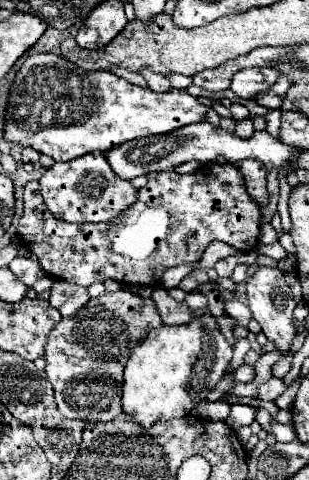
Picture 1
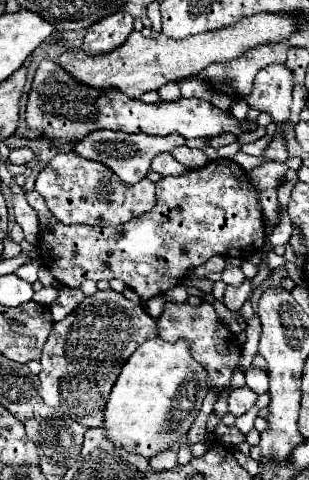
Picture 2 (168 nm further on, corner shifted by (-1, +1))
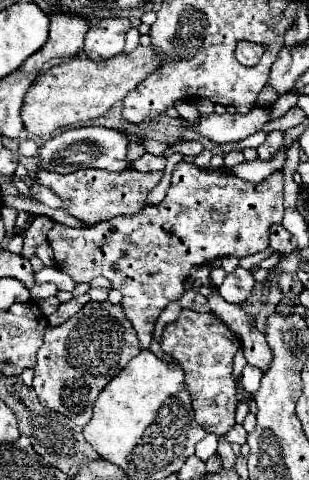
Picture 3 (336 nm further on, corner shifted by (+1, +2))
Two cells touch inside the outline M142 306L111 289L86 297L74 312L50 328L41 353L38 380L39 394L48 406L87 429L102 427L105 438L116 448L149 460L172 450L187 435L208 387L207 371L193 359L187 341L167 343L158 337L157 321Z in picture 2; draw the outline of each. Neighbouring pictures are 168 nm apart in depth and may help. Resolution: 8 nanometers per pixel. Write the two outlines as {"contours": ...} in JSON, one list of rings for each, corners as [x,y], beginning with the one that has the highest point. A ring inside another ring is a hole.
{"contours":[[[[108,289],[86,297],[64,320],[53,323],[38,375],[39,394],[48,406],[87,429],[102,427],[107,398],[125,362],[139,345],[158,337],[157,321],[142,306]]],[[[147,340],[127,359],[111,388],[103,411],[104,436],[116,448],[146,460],[172,450],[193,426],[207,390],[207,371],[193,359],[187,341]]]]}

